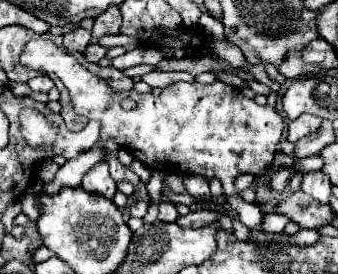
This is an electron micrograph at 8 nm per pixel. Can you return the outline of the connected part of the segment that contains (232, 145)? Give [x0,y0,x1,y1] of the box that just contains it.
[19,37,285,229]

